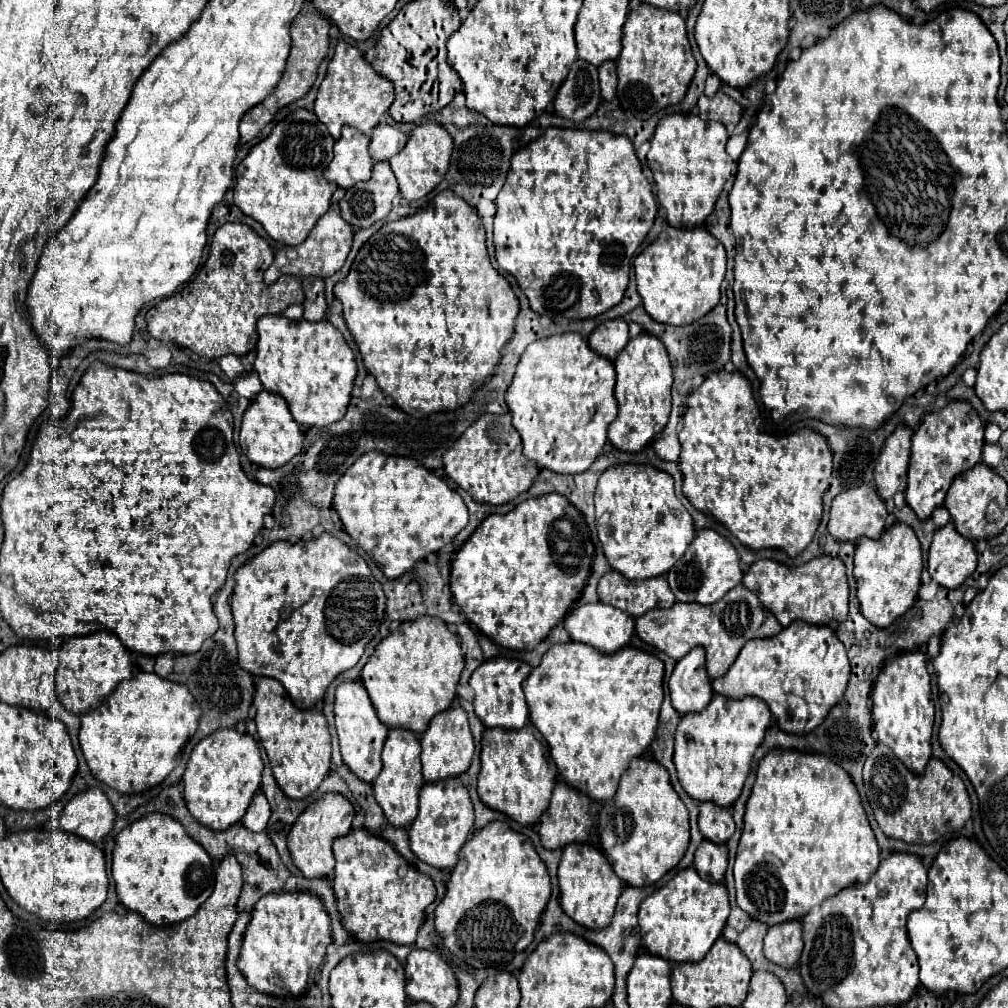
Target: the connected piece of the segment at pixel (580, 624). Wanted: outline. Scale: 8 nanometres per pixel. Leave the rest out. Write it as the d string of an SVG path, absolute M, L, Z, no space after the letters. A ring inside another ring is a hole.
M587 603L567 615L565 629L573 641L587 643L601 653L615 653L629 645L635 617L605 603Z

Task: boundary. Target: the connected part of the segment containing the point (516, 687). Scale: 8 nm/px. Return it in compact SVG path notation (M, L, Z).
M495 657L479 665L471 679L469 685L475 691L475 715L485 727L507 727L507 729L517 729L525 727L529 719L525 695L523 695L523 681L527 679L531 667L525 661L519 659L507 659L507 657Z

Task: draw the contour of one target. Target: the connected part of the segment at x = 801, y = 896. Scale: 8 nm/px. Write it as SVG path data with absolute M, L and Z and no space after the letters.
M771 751L761 759L757 781L745 811L745 827L735 859L735 889L737 905L765 925L785 921L801 921L815 905L841 889L855 883L865 883L879 867L879 845L867 821L855 783L847 771L823 755L801 751Z

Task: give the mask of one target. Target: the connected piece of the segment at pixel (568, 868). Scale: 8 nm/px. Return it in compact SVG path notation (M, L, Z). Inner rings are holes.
M571 843L563 849L563 857L559 863L559 889L559 901L563 911L575 923L589 929L603 929L611 923L617 899L623 891L621 881L617 879L617 875L613 875L613 869L609 867L605 855L599 849L589 847L585 843Z

